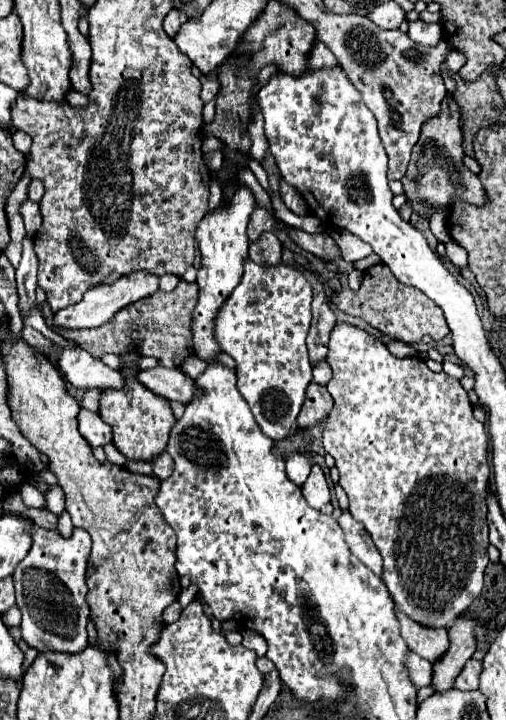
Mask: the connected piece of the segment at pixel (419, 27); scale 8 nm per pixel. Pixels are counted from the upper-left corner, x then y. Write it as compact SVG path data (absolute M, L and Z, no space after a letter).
M414 21L414 23L410 23L408 35L410 35L410 39L414 39L420 45L438 45L438 41L442 39L442 27L440 27L440 23Z

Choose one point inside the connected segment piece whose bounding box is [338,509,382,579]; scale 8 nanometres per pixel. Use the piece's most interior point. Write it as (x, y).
(358, 539)

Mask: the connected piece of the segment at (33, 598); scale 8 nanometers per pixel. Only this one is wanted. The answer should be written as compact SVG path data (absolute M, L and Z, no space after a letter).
M30 525L32 547L14 571L16 605L22 611L22 639L38 651L78 653L88 645L86 621L90 607L86 603L86 561L90 555L90 535L76 527L66 539L58 529L42 529Z

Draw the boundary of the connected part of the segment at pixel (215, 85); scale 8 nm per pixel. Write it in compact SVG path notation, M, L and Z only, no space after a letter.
M204 75L200 77L200 81L202 81L202 93L200 93L200 97L202 97L204 103L208 103L208 101L212 101L212 99L218 95L220 83L214 81L214 79L208 79L208 77L204 77Z

